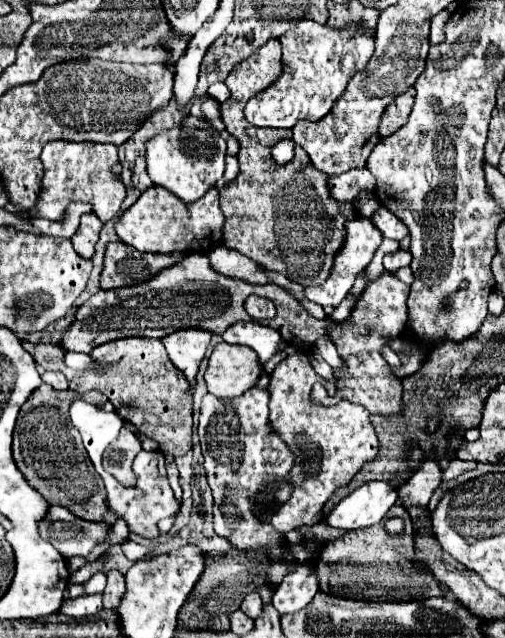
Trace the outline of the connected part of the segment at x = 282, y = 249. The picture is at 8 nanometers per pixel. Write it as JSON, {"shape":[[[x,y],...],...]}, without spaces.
{"shape":[[[270,38],[264,46],[254,50],[244,62],[240,62],[230,76],[226,78],[226,86],[230,90],[230,98],[222,104],[222,120],[226,130],[240,142],[238,162],[240,162],[240,174],[232,180],[232,184],[226,184],[220,188],[220,208],[226,216],[224,224],[224,246],[238,250],[246,256],[250,256],[254,262],[258,262],[266,270],[284,272],[288,280],[300,284],[300,286],[318,286],[326,282],[326,276],[330,276],[330,268],[334,264],[334,256],[338,254],[338,248],[342,248],[342,240],[346,240],[346,220],[354,220],[358,216],[354,212],[352,204],[338,204],[338,200],[330,200],[330,188],[326,188],[330,176],[324,172],[318,172],[306,154],[298,144],[294,146],[294,160],[286,166],[278,166],[270,158],[270,150],[278,140],[292,138],[290,130],[274,130],[274,128],[256,128],[248,124],[244,118],[244,106],[248,98],[254,94],[266,90],[272,82],[276,82],[282,74],[282,62],[280,62],[280,40]]]}

